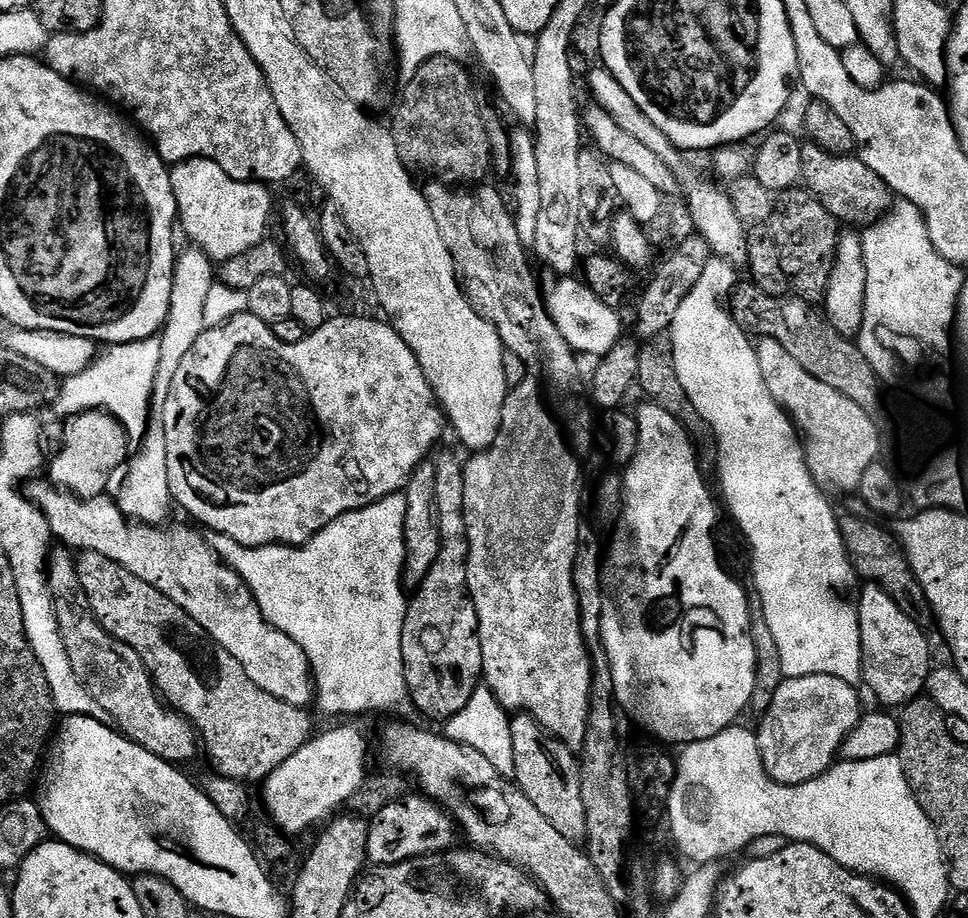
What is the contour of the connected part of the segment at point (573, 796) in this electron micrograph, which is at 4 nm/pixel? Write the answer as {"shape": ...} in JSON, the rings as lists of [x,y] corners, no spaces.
{"shape":[[[527,714],[511,717],[514,742],[514,783],[538,806],[546,822],[566,838],[580,842],[588,835],[586,806],[582,806],[582,782],[578,756],[558,738],[554,738],[542,725]]]}

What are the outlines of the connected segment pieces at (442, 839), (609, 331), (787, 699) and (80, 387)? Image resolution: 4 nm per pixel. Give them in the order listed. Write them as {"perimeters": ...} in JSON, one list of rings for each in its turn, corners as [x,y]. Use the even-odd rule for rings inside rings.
{"perimeters":[[[[409,794],[403,800],[394,802],[394,806],[386,806],[386,810],[371,817],[368,825],[368,859],[373,865],[383,866],[406,862],[410,858],[418,858],[419,856],[433,856],[439,852],[449,851],[457,843],[456,832],[458,836],[456,821],[436,801],[429,800],[423,794]]],[[[560,278],[555,281],[549,292],[546,292],[546,307],[554,326],[564,335],[564,341],[572,347],[573,352],[594,358],[601,358],[610,352],[621,340],[620,312],[606,306],[594,290],[590,290],[581,279]]],[[[826,674],[785,678],[782,682],[782,686],[778,686],[778,694],[774,694],[774,702],[770,702],[770,706],[762,713],[761,720],[764,721],[761,722],[760,728],[758,727],[758,731],[756,732],[760,752],[766,757],[768,773],[772,775],[772,780],[774,782],[785,784],[786,786],[798,786],[802,782],[810,782],[811,780],[818,779],[821,774],[828,771],[833,764],[837,763],[838,757],[841,755],[841,748],[844,744],[844,740],[860,724],[860,719],[862,717],[862,709],[860,710],[860,696],[856,691],[857,689],[853,687],[853,685],[847,684],[842,678],[834,678],[833,676],[827,676]]],[[[156,338],[105,347],[87,368],[67,377],[59,385],[54,397],[57,414],[60,418],[67,418],[77,416],[80,412],[103,410],[122,425],[128,433],[129,441],[143,440],[150,419],[152,391],[154,378],[158,374],[159,357],[160,341]]]]}

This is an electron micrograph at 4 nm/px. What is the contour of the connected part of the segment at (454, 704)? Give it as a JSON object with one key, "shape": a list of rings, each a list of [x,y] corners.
{"shape":[[[444,452],[434,460],[438,470],[438,514],[439,529],[442,530],[442,542],[438,550],[438,559],[430,566],[430,574],[415,589],[408,605],[408,613],[402,626],[402,662],[404,677],[408,683],[408,699],[411,707],[416,707],[424,716],[432,720],[447,722],[458,710],[474,698],[476,689],[481,687],[484,667],[482,666],[482,646],[478,631],[478,614],[468,593],[468,531],[465,512],[465,476],[462,460]]]}

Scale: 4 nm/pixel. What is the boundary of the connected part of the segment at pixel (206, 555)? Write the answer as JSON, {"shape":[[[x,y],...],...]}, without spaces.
{"shape":[[[33,479],[27,485],[26,495],[44,513],[53,537],[61,545],[102,554],[142,578],[142,582],[154,586],[154,590],[166,594],[170,602],[186,610],[186,614],[206,630],[211,640],[232,655],[258,690],[274,694],[278,702],[290,702],[290,706],[303,709],[317,699],[314,673],[302,646],[268,623],[248,583],[221,560],[211,543],[195,532],[195,527],[138,524],[120,513],[115,499],[81,500],[53,486],[47,479],[40,479]]]}

